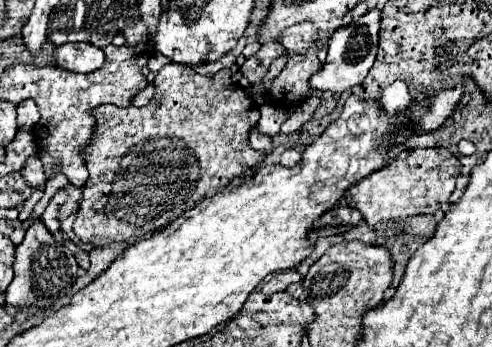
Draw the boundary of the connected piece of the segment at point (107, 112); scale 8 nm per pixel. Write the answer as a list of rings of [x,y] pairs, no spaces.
[[[170,63],[160,69],[154,85],[156,93],[146,107],[122,109],[116,105],[100,105],[92,111],[96,127],[84,149],[84,165],[90,179],[82,189],[82,201],[74,221],[74,233],[82,243],[106,247],[110,243],[154,233],[180,217],[180,213],[184,213],[192,203],[202,201],[208,193],[212,195],[224,189],[232,179],[242,177],[246,169],[258,167],[266,153],[272,151],[270,137],[252,131],[260,119],[258,105],[242,87],[232,83],[230,69],[222,69],[214,77],[204,77],[188,65]]]

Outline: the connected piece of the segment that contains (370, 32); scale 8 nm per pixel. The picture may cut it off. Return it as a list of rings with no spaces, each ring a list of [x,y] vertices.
[[[372,9],[362,15],[354,25],[338,29],[332,39],[328,41],[328,57],[326,63],[310,77],[310,87],[314,91],[330,91],[342,93],[348,87],[362,83],[376,59],[378,51],[378,29],[380,29],[380,11]]]

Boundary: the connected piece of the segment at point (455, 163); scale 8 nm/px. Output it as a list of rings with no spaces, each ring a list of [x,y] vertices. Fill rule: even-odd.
[[[446,147],[404,151],[388,169],[378,169],[350,189],[350,207],[358,209],[370,227],[410,215],[432,215],[438,209],[450,207],[450,195],[456,189],[458,175],[460,161]]]

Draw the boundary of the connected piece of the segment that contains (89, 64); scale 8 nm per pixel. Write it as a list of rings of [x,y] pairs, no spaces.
[[[64,43],[54,49],[54,61],[60,69],[74,73],[92,73],[104,63],[104,51],[88,43]]]

